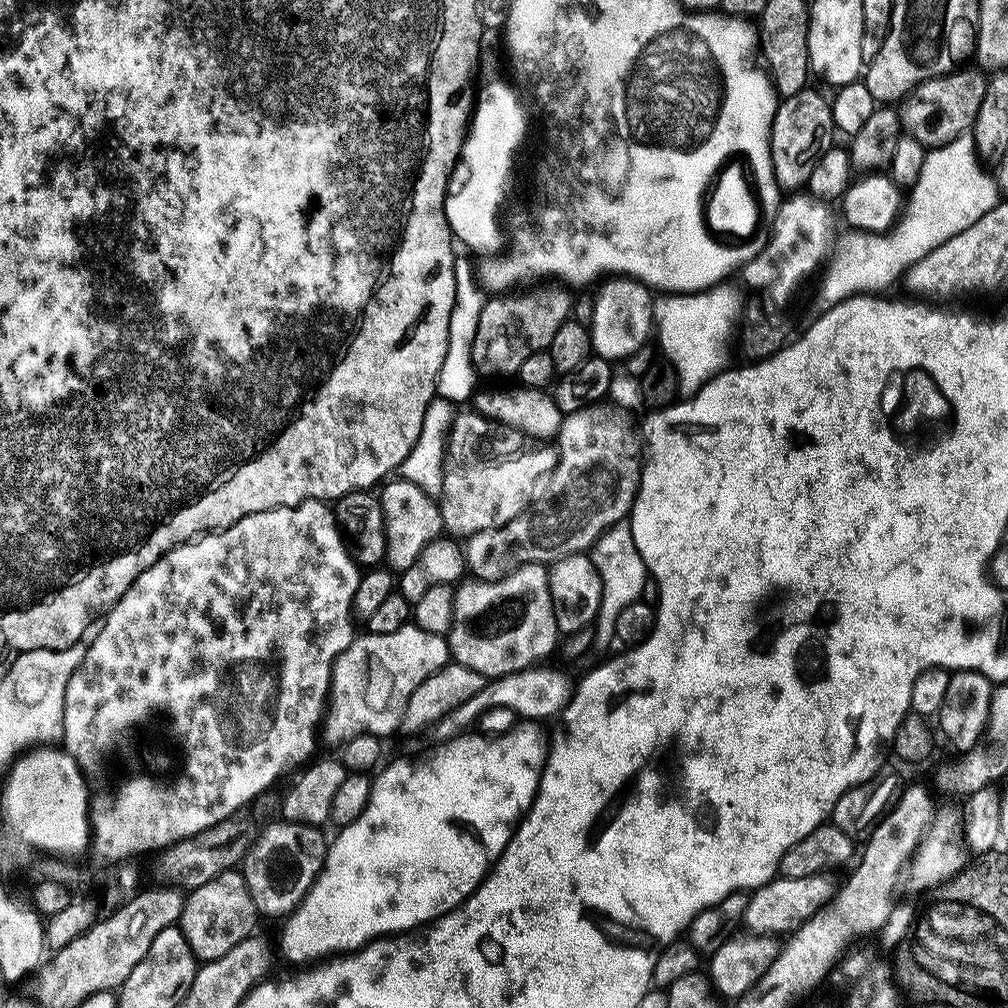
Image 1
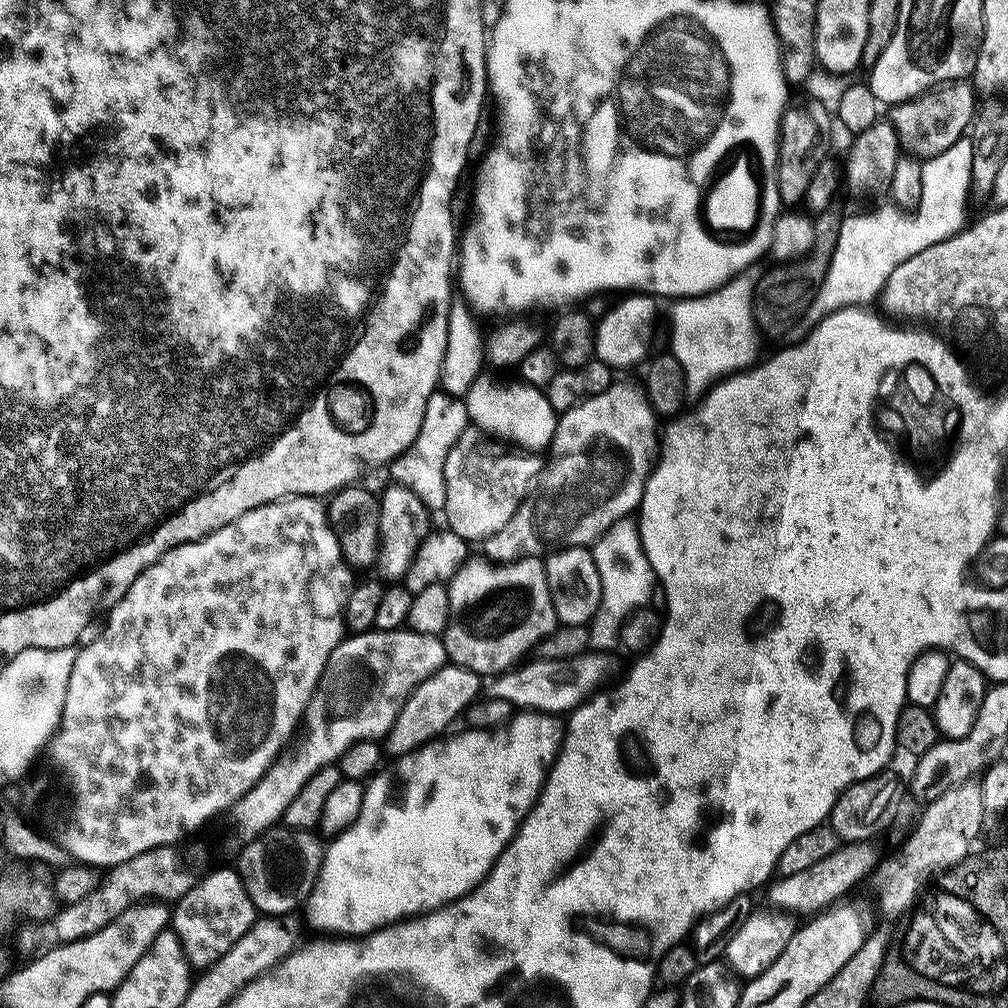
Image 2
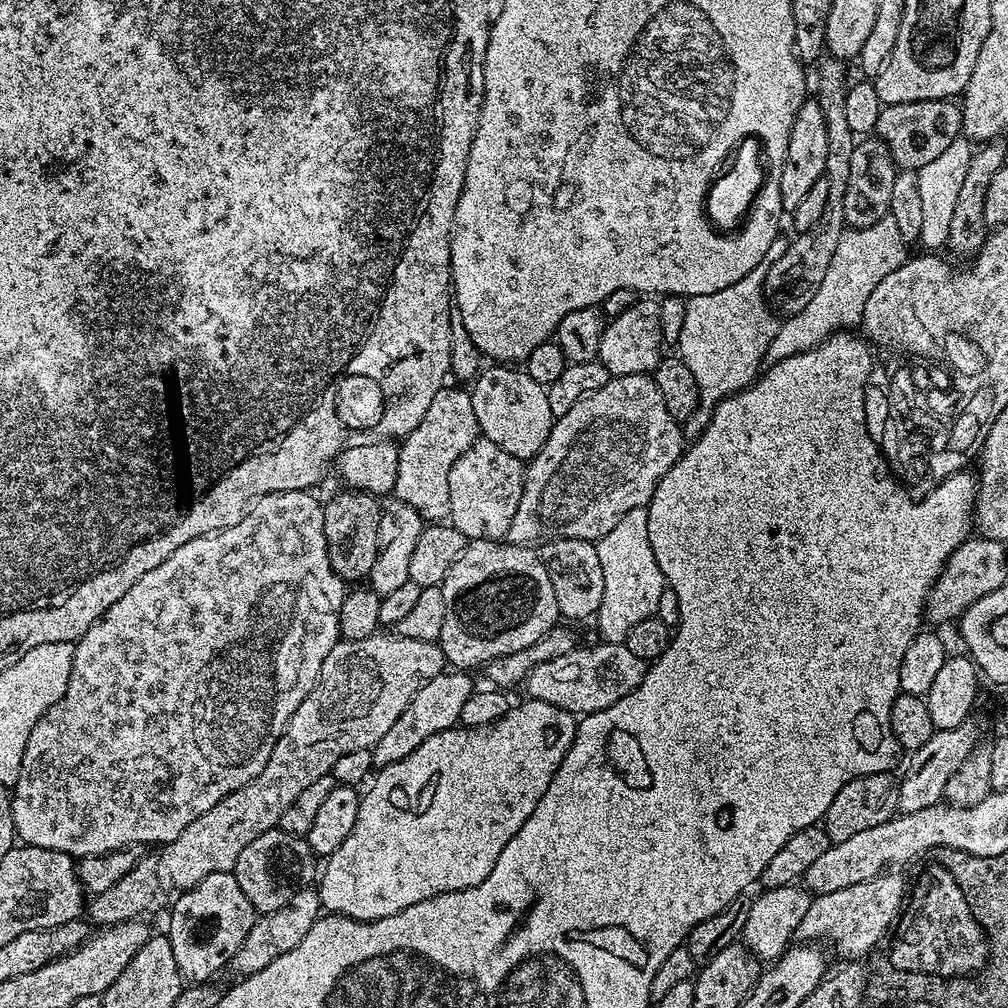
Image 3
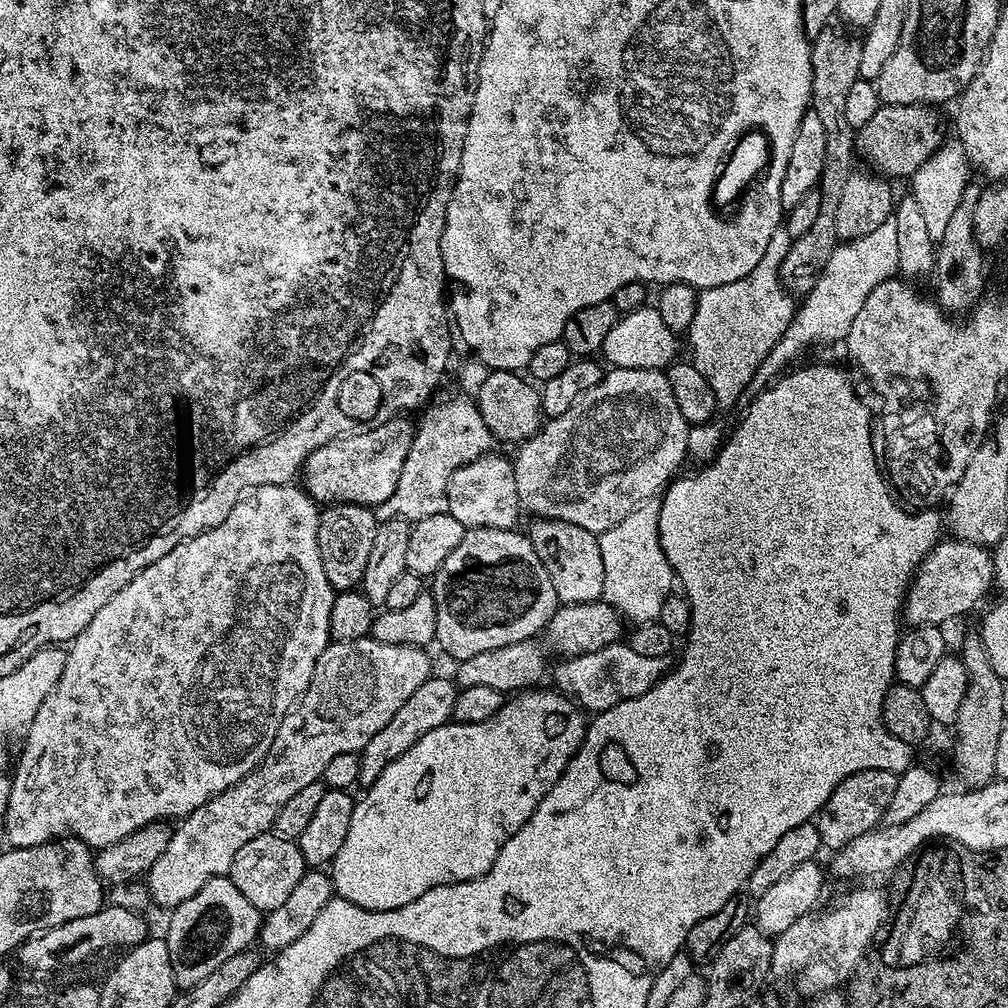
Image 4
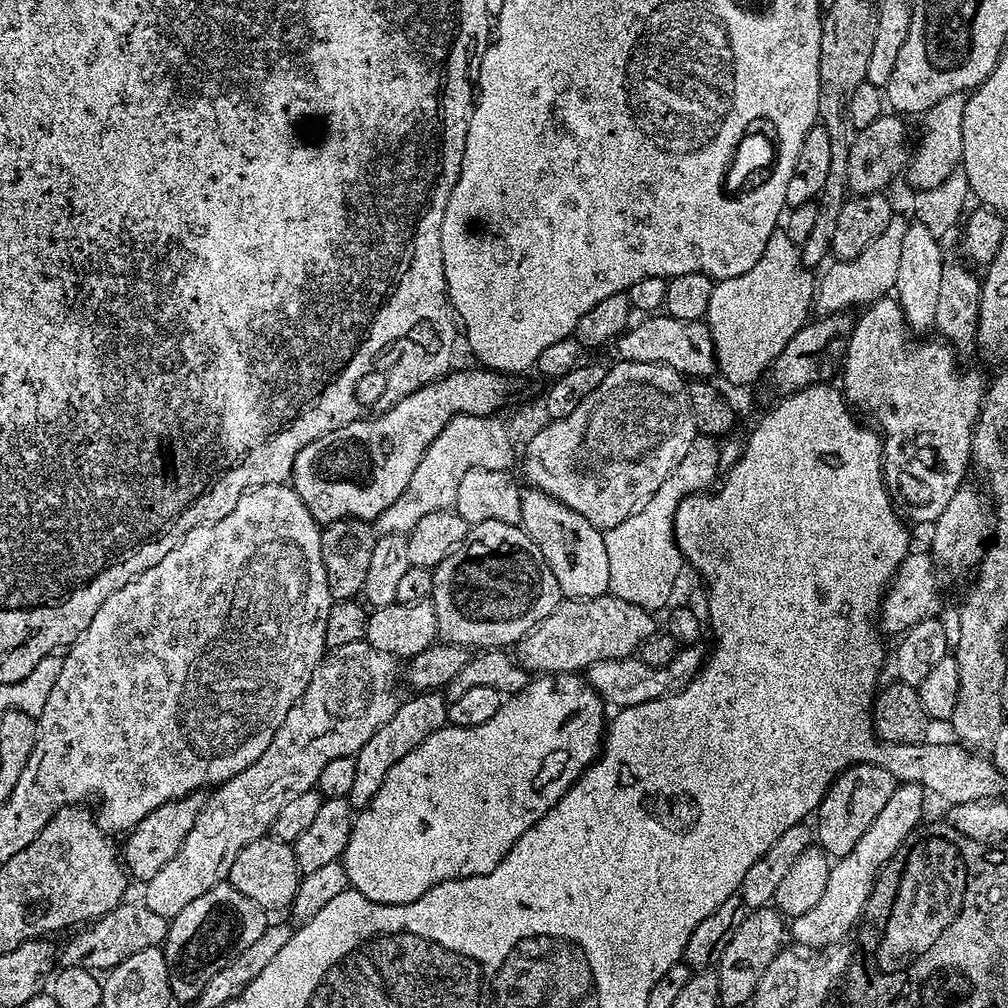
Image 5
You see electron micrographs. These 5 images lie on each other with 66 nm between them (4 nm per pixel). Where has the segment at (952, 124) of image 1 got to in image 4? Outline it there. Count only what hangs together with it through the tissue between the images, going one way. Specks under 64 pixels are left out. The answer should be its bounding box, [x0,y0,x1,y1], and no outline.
[856,104,940,178]

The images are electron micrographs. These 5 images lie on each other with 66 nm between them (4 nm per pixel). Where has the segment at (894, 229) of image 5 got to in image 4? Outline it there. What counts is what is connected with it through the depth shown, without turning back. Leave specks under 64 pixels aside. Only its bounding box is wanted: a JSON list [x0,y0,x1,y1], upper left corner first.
[743,219,898,398]

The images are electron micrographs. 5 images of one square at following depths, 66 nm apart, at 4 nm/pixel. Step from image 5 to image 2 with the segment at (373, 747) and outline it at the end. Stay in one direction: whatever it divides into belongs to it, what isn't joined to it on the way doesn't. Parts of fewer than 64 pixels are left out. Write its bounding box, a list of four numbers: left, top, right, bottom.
[382,662,482,758]

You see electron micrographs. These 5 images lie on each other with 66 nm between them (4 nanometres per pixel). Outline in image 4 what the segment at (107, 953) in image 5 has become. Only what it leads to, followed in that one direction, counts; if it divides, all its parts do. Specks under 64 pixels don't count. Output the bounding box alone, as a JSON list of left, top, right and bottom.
[14,903,149,972]

